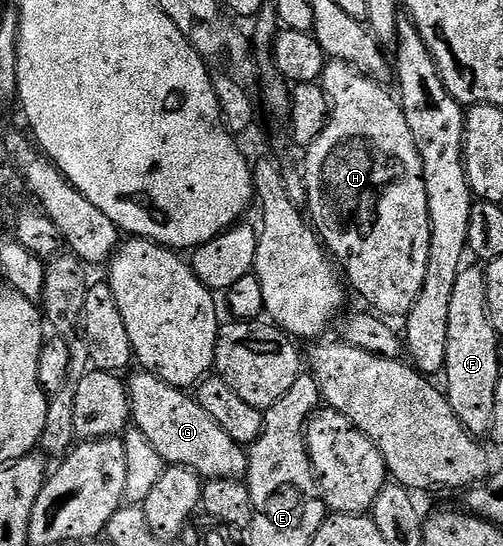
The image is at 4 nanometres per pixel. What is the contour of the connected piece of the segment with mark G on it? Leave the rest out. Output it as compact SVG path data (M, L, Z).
M137 371L133 378L128 379L127 388L132 424L147 435L151 447L159 451L162 462L181 465L202 479L244 478L245 468L249 465L246 450L235 443L235 439L231 439L231 435L227 435L227 431L223 431L223 427L219 427L186 390L177 389L154 373L144 371Z

